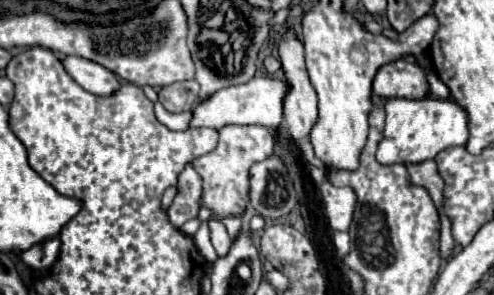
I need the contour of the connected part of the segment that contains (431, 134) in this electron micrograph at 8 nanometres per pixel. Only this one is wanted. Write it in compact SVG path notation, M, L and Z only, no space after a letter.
M425 96L421 100L391 98L385 104L385 114L385 132L377 148L377 160L381 164L417 164L435 158L445 148L463 146L469 138L467 112L455 100L443 100L435 96Z

